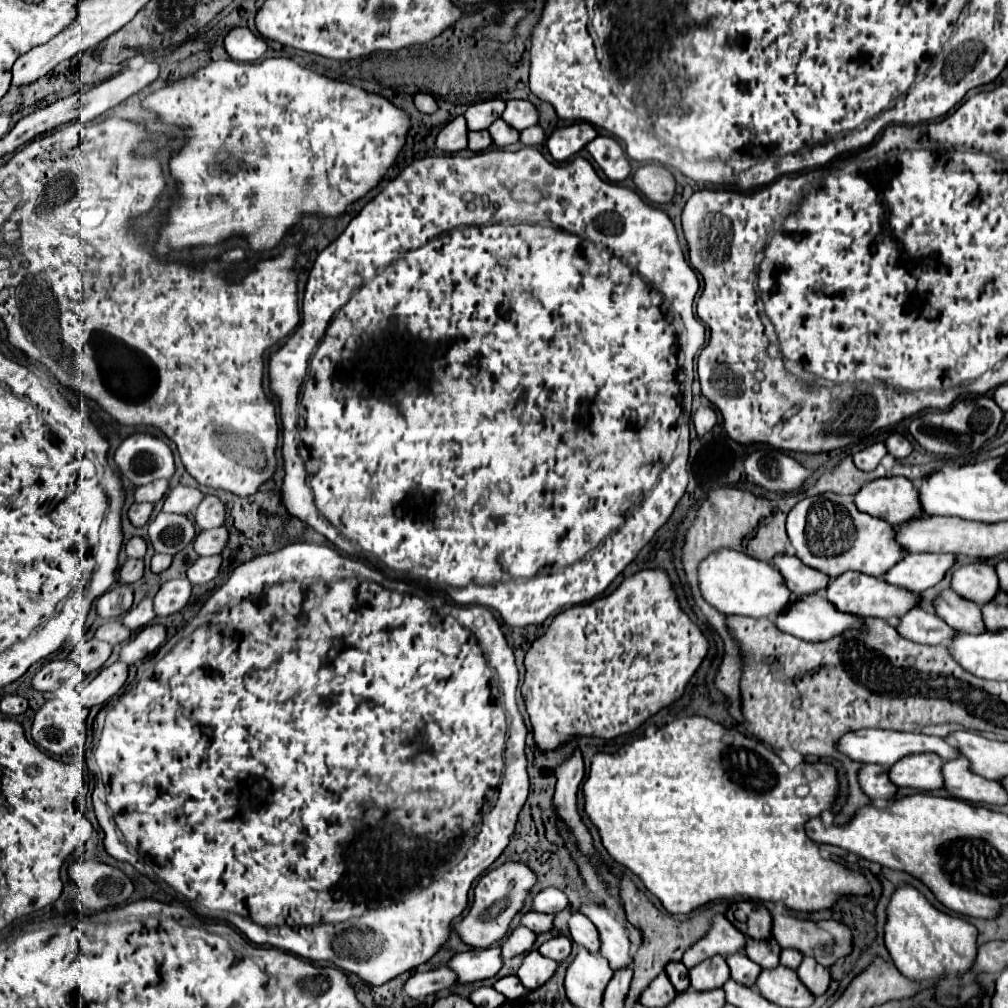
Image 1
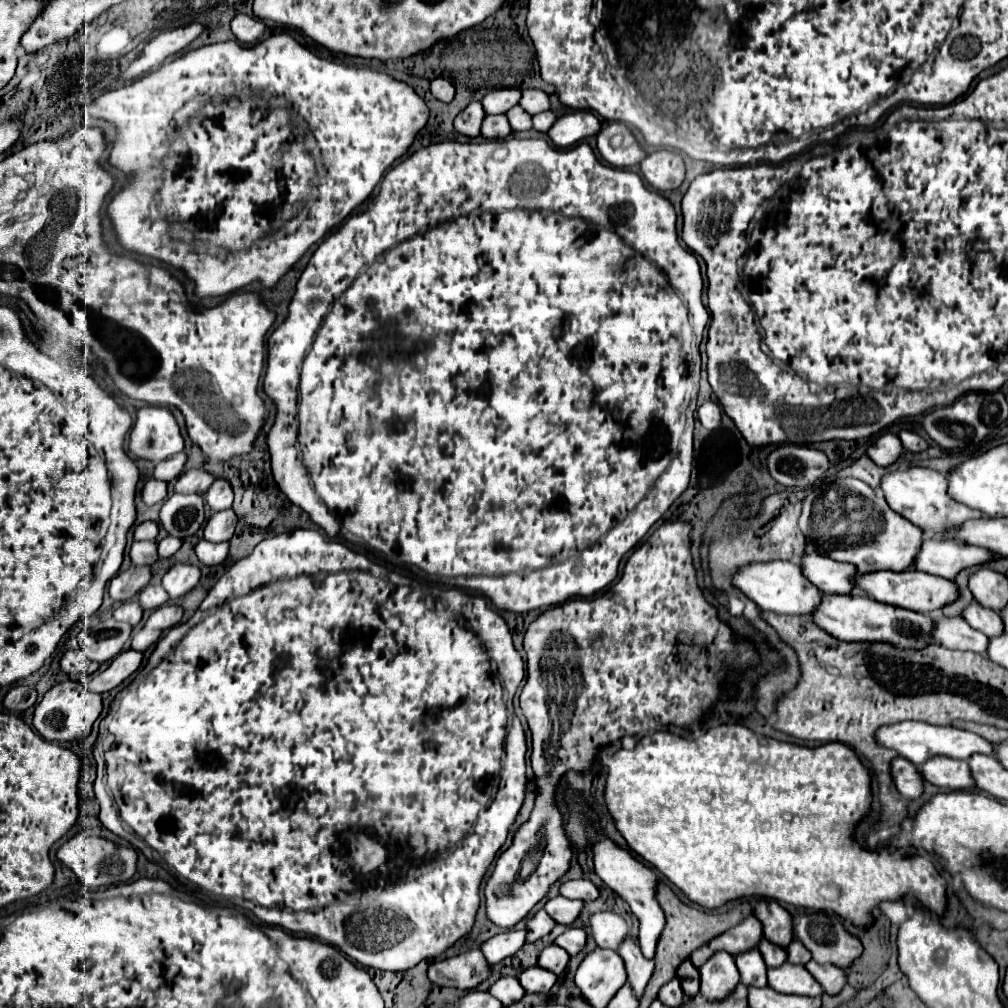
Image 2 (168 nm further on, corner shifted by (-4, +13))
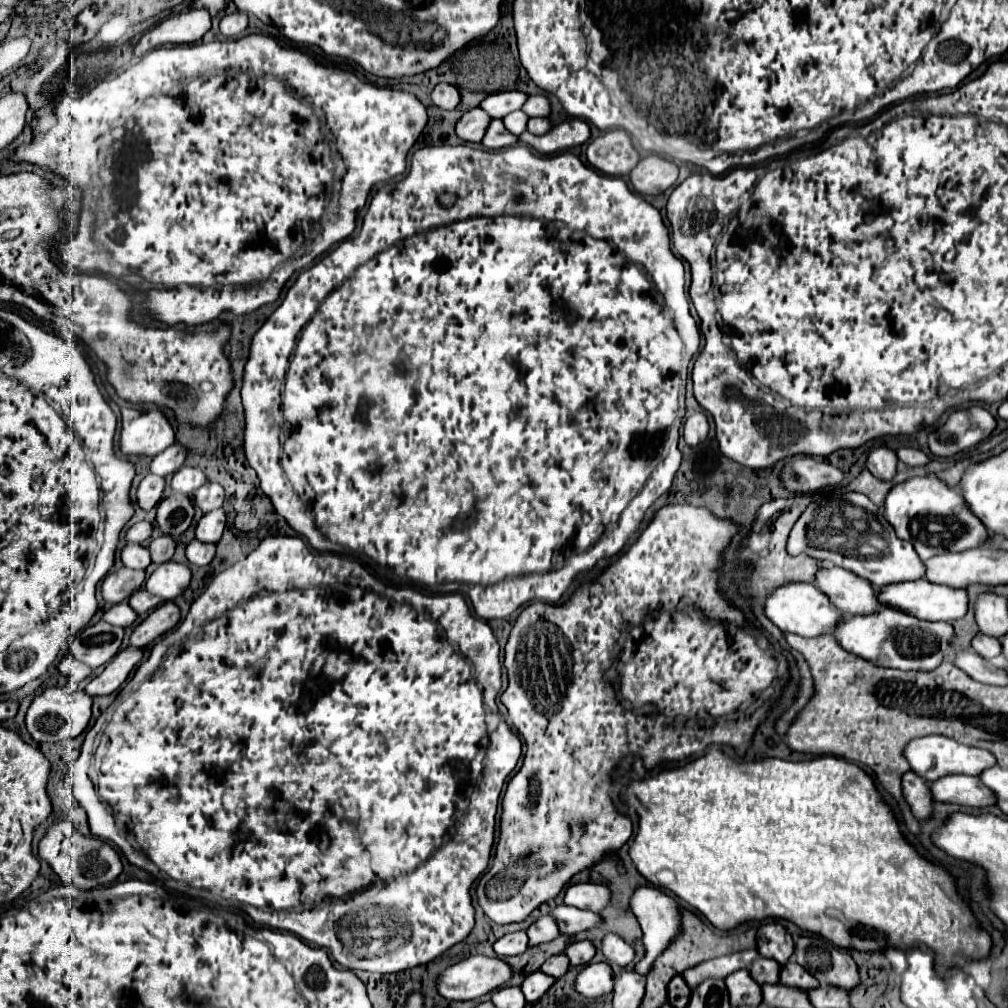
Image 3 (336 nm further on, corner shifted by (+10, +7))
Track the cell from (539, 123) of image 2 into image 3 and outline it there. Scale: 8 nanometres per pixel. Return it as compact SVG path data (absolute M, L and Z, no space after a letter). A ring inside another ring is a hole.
M530 118L528 120L528 132L532 134L546 134L550 130L548 118Z

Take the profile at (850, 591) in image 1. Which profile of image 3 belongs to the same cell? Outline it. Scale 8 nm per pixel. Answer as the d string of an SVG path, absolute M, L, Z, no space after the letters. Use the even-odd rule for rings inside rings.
M924 578L912 580L912 582L898 582L898 584L888 584L882 586L878 592L878 602L896 610L902 610L918 620L958 620L966 614L968 610L968 598L966 590L950 588L950 586L940 586L940 584L930 584Z

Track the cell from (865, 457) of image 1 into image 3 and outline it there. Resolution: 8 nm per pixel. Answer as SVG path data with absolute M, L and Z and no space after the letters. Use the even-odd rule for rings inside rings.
M882 446L882 448L874 448L874 450L868 454L864 466L866 466L876 478L880 478L880 480L890 480L890 478L896 474L896 462L898 462L896 452L890 450L890 448L886 448L886 446Z

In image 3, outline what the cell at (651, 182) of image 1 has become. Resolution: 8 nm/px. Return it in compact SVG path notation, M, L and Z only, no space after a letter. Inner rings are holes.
M650 154L642 158L630 172L634 190L642 196L656 196L668 190L678 178L678 166L666 158Z

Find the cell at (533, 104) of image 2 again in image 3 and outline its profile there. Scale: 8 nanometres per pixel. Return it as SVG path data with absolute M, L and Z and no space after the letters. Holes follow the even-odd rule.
M528 96L528 100L522 106L522 112L526 116L548 116L550 114L550 104L544 96Z

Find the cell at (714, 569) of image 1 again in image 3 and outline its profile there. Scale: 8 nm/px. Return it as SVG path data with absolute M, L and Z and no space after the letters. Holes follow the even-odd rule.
M788 582L784 586L778 586L764 602L764 614L776 624L782 632L792 632L800 636L818 636L828 634L834 628L834 622L842 616L830 600L812 584L808 582Z

